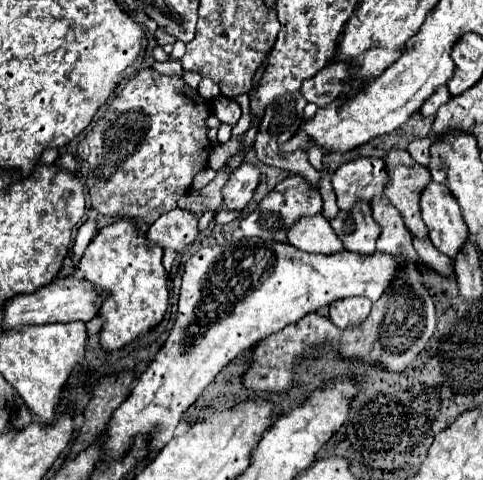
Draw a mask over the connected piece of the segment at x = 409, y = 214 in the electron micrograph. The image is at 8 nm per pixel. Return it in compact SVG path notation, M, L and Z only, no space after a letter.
M395 148L383 160L389 176L385 184L385 196L397 210L401 210L403 220L413 236L427 236L427 228L419 210L419 192L421 186L431 182L429 170L417 164L407 150Z

